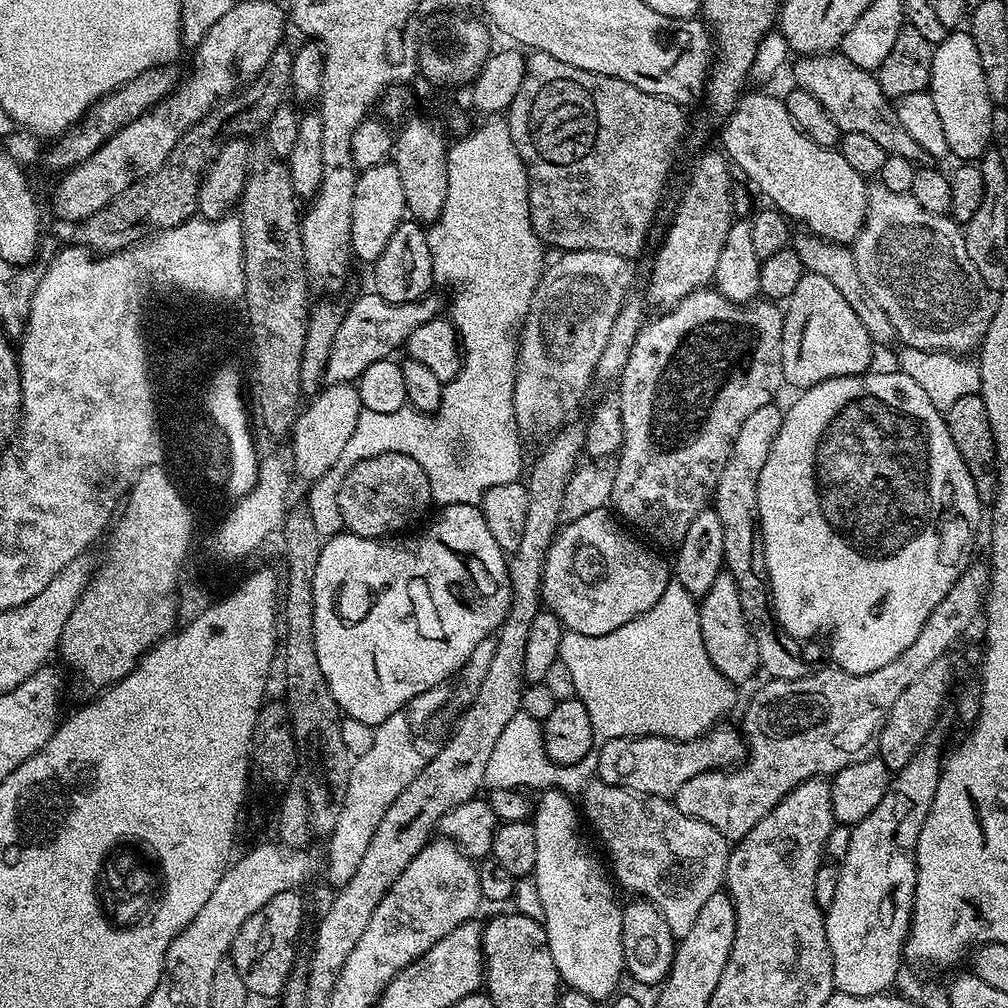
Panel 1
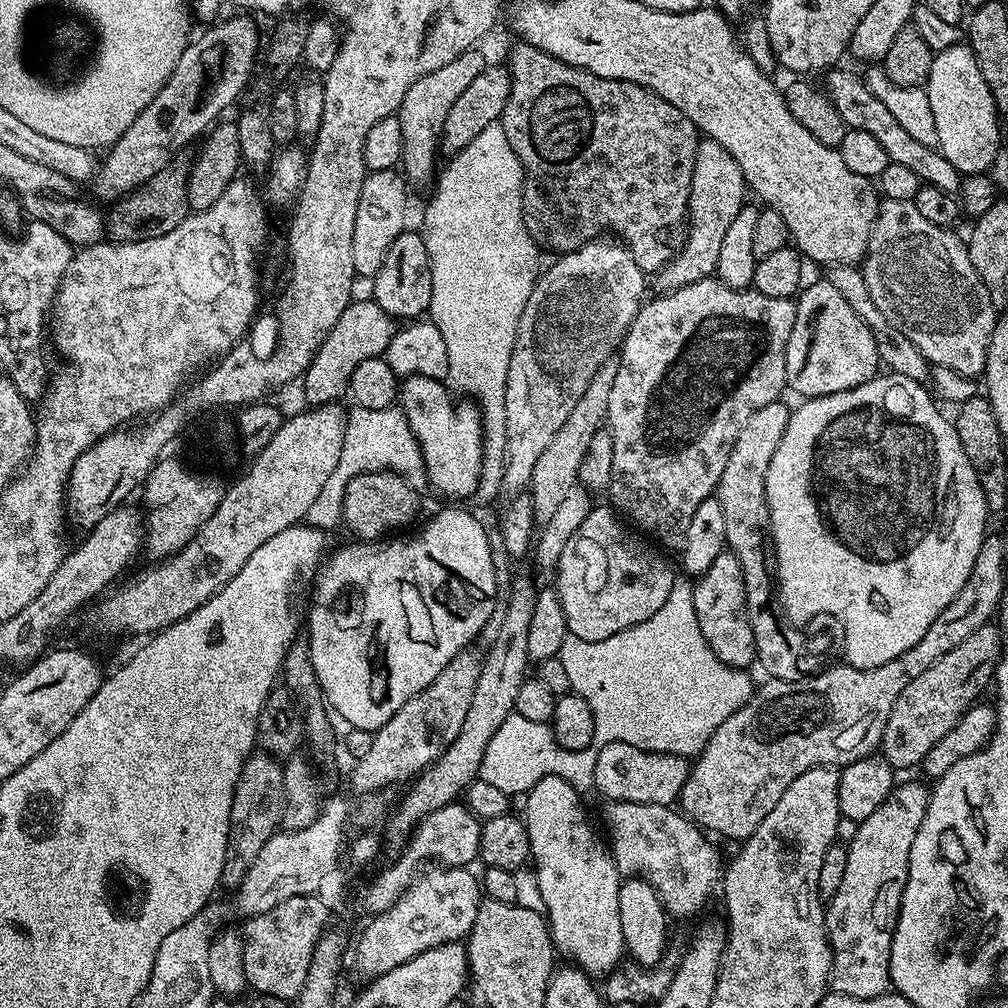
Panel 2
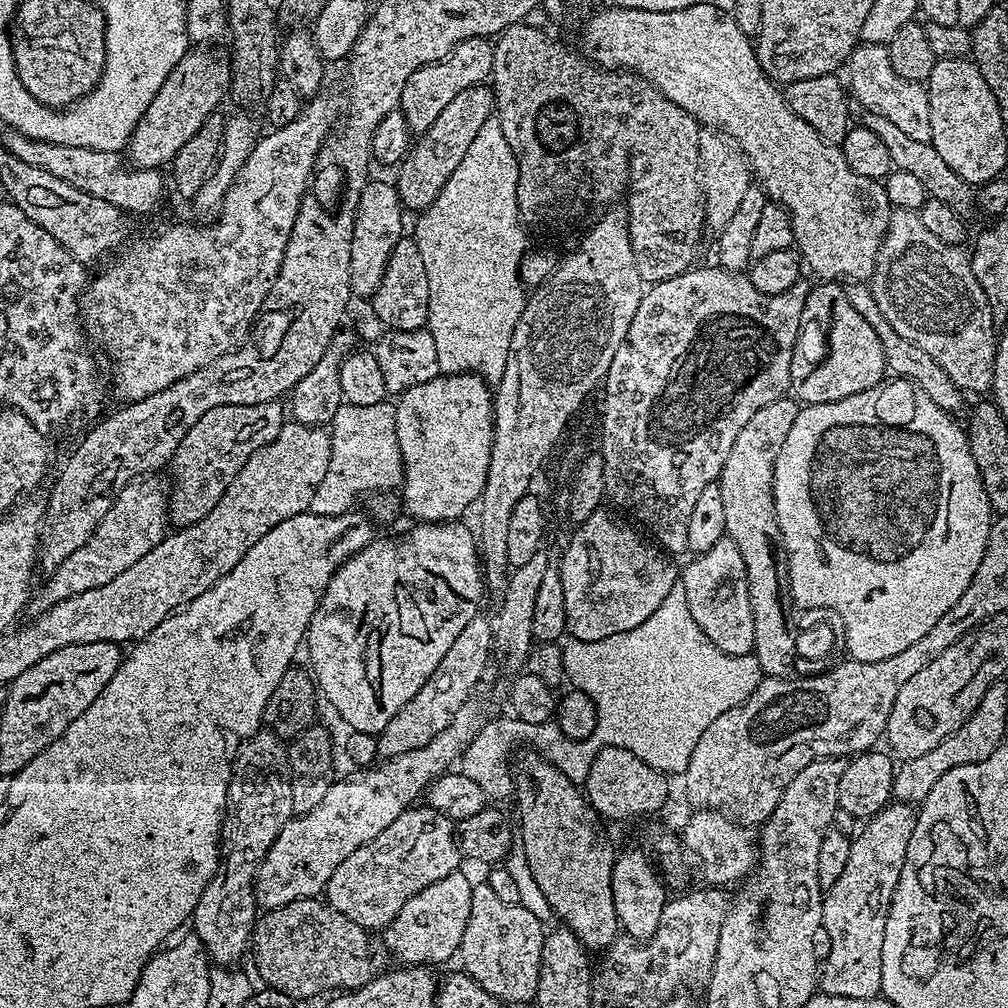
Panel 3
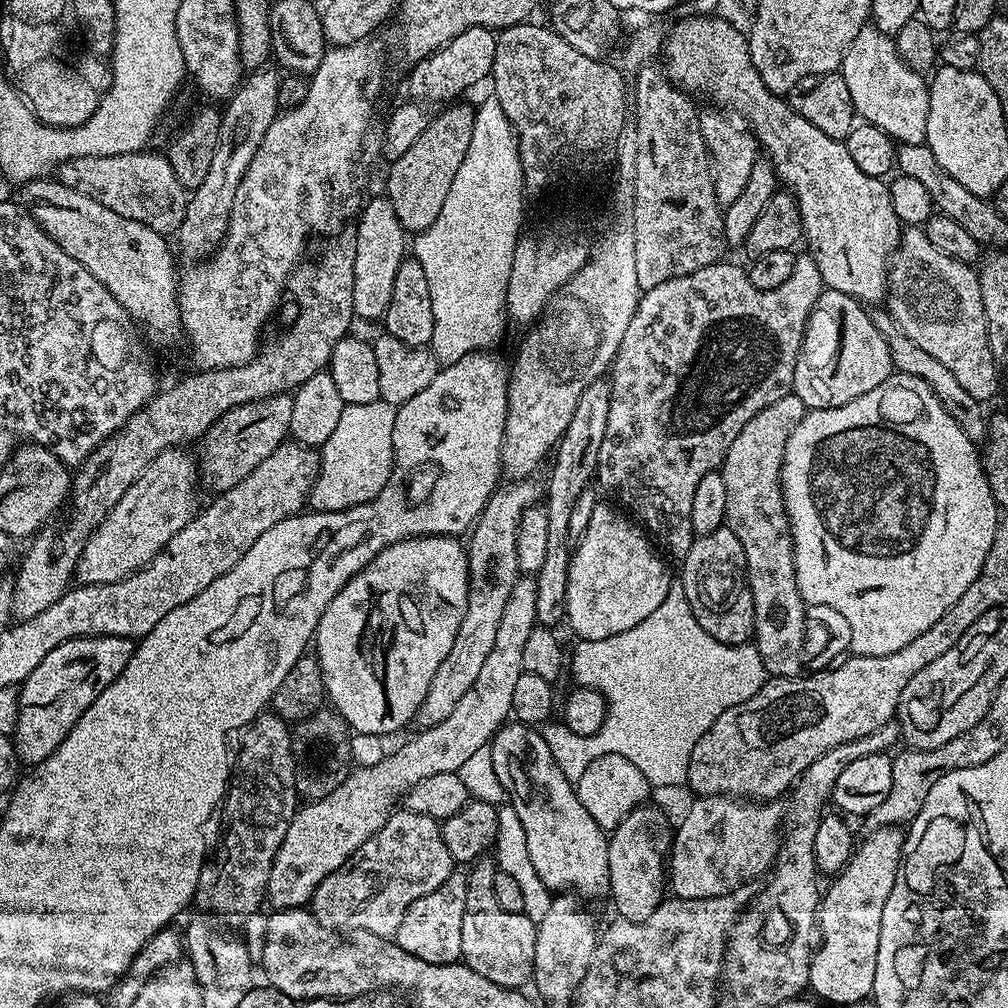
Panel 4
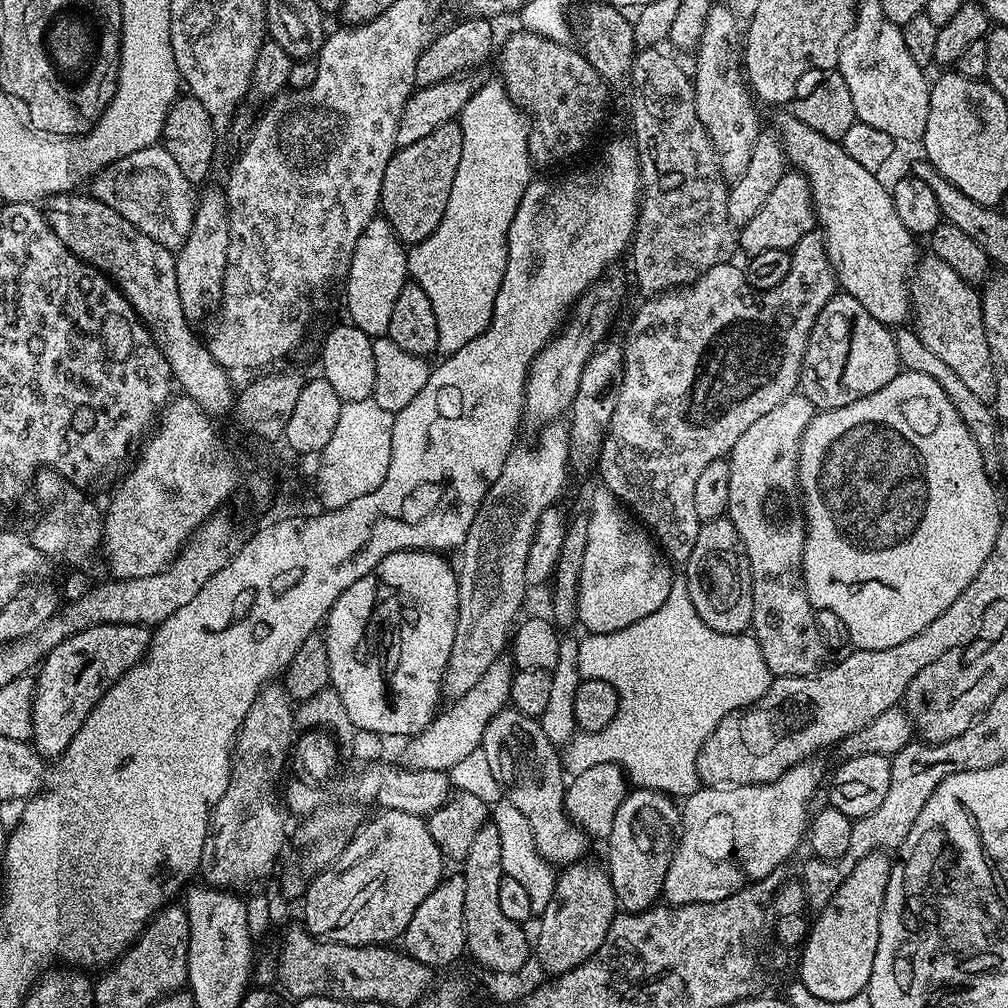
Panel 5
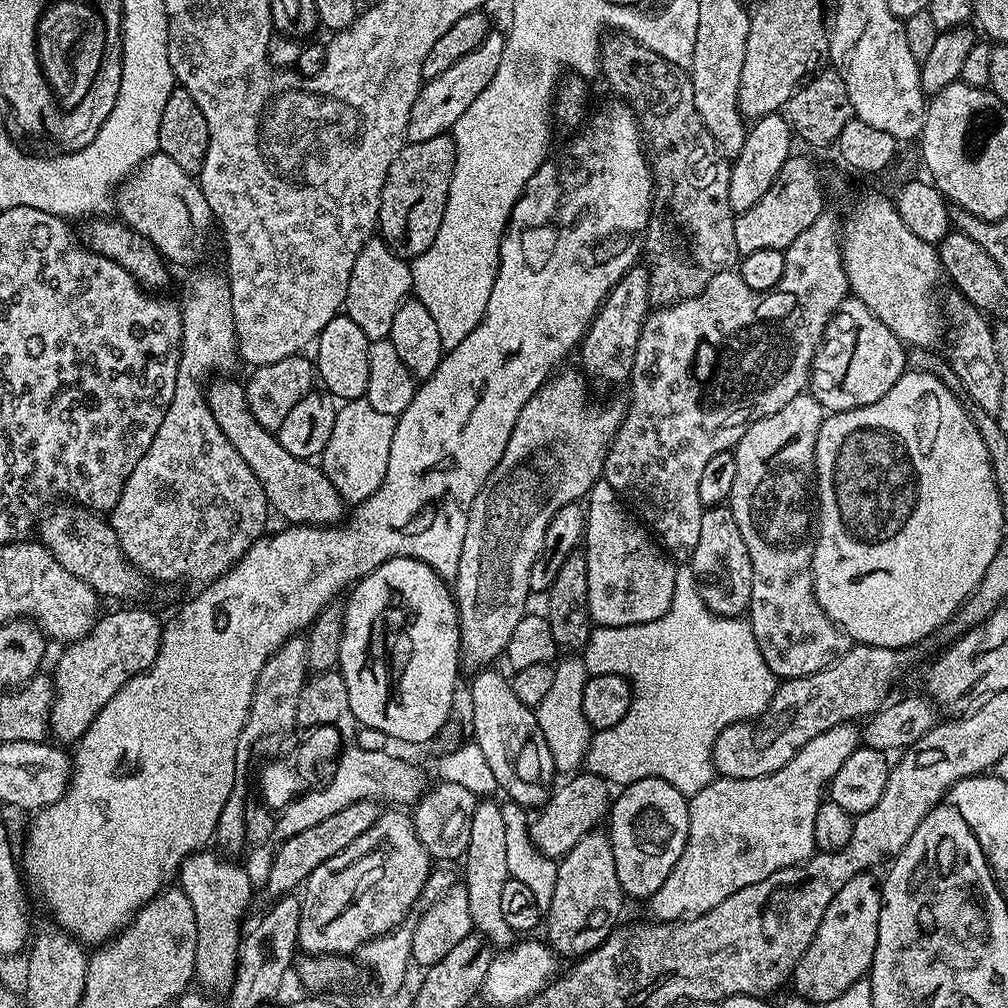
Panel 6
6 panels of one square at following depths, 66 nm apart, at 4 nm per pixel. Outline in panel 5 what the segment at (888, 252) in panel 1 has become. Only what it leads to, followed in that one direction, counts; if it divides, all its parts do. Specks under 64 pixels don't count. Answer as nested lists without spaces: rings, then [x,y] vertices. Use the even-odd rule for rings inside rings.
[[[928,254],[915,265],[910,276],[908,294],[910,312],[916,316],[914,331],[926,347],[942,362],[955,370],[958,378],[966,382],[969,390],[974,390],[978,398],[991,402],[994,398],[994,366],[990,366],[990,350],[986,347],[986,330],[982,330],[982,306],[980,292],[967,284],[946,262]]]

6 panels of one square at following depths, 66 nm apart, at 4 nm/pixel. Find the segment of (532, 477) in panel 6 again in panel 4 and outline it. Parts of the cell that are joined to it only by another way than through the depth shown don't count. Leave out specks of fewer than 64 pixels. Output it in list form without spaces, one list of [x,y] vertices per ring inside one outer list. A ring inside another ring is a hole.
[[[523,479],[509,483],[509,488],[501,487],[486,502],[480,511],[474,527],[471,529],[472,541],[467,541],[468,554],[468,605],[466,618],[462,618],[462,626],[458,626],[458,634],[454,638],[454,646],[450,646],[450,654],[442,658],[442,666],[434,674],[430,682],[430,690],[426,690],[426,698],[416,712],[415,723],[421,729],[438,726],[438,722],[446,722],[454,706],[466,690],[474,686],[474,678],[478,678],[491,648],[498,635],[498,622],[502,622],[502,610],[506,610],[506,602],[510,598],[510,590],[514,590],[516,581],[522,573],[518,566],[518,526],[522,522],[522,514],[530,506],[541,499],[542,488],[535,484],[535,479]]]

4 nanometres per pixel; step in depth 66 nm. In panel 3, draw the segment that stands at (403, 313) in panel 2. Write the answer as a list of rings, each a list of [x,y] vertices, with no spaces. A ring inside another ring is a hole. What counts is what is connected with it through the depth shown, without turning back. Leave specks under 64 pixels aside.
[[[401,238],[398,246],[390,252],[386,264],[386,274],[378,290],[370,298],[370,304],[376,316],[385,325],[385,329],[394,332],[418,332],[428,327],[430,314],[430,282],[426,278],[426,265],[422,263],[422,254],[418,251],[415,239]]]

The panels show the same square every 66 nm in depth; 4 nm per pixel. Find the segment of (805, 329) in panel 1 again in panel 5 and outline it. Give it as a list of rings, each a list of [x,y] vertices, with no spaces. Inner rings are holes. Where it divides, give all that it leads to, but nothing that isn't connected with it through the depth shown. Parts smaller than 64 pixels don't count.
[[[840,290],[830,298],[830,302],[826,302],[826,306],[822,306],[812,327],[798,392],[810,398],[818,410],[841,408],[850,406],[850,402],[858,402],[858,398],[874,394],[874,390],[882,390],[882,386],[886,386],[886,382],[893,380],[900,371],[893,329],[878,322],[878,318],[874,318],[858,298]]]

